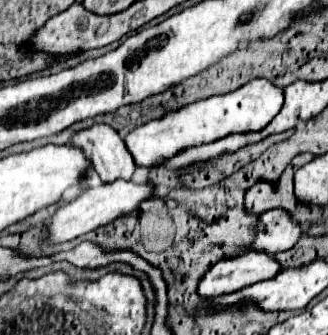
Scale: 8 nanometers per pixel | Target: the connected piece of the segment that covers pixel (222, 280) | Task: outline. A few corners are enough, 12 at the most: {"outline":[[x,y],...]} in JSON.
{"outline":[[266,251],[216,263],[200,281],[202,297],[234,293],[280,271]]}

